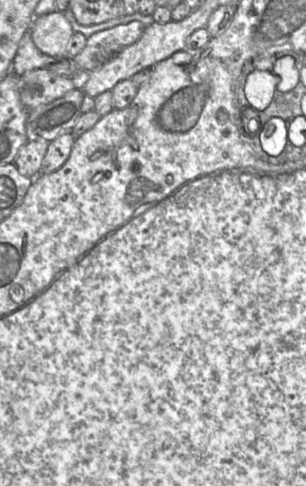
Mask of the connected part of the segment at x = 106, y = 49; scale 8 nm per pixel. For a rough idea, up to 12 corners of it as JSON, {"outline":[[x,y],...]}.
{"outline":[[132,21],[87,38],[74,57],[48,67],[70,78],[91,72],[138,41],[145,26]]}

